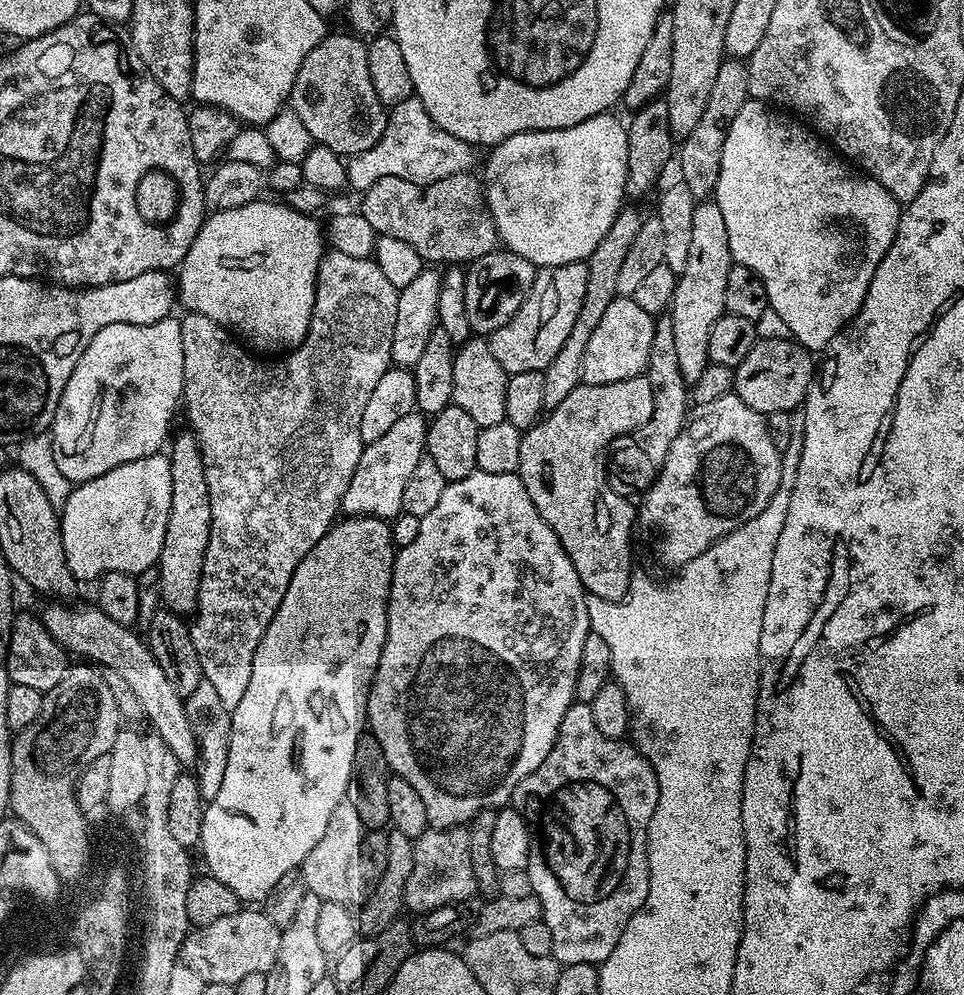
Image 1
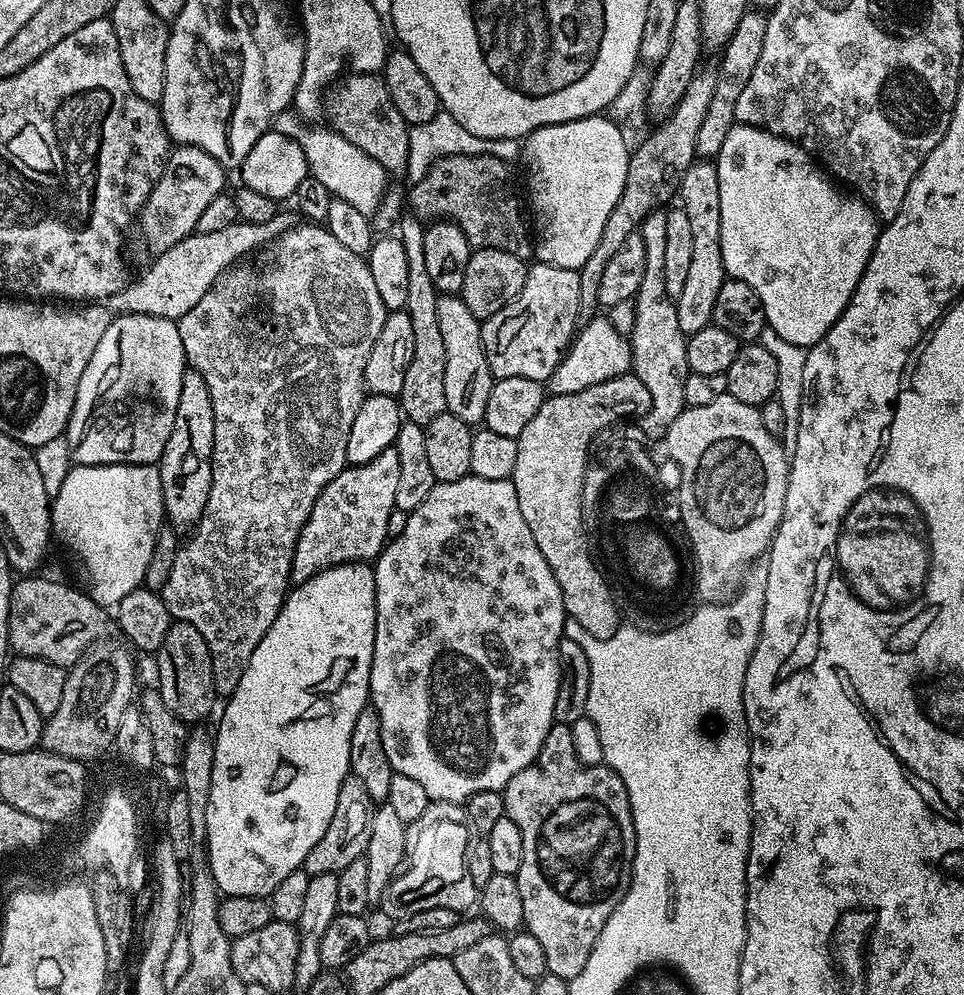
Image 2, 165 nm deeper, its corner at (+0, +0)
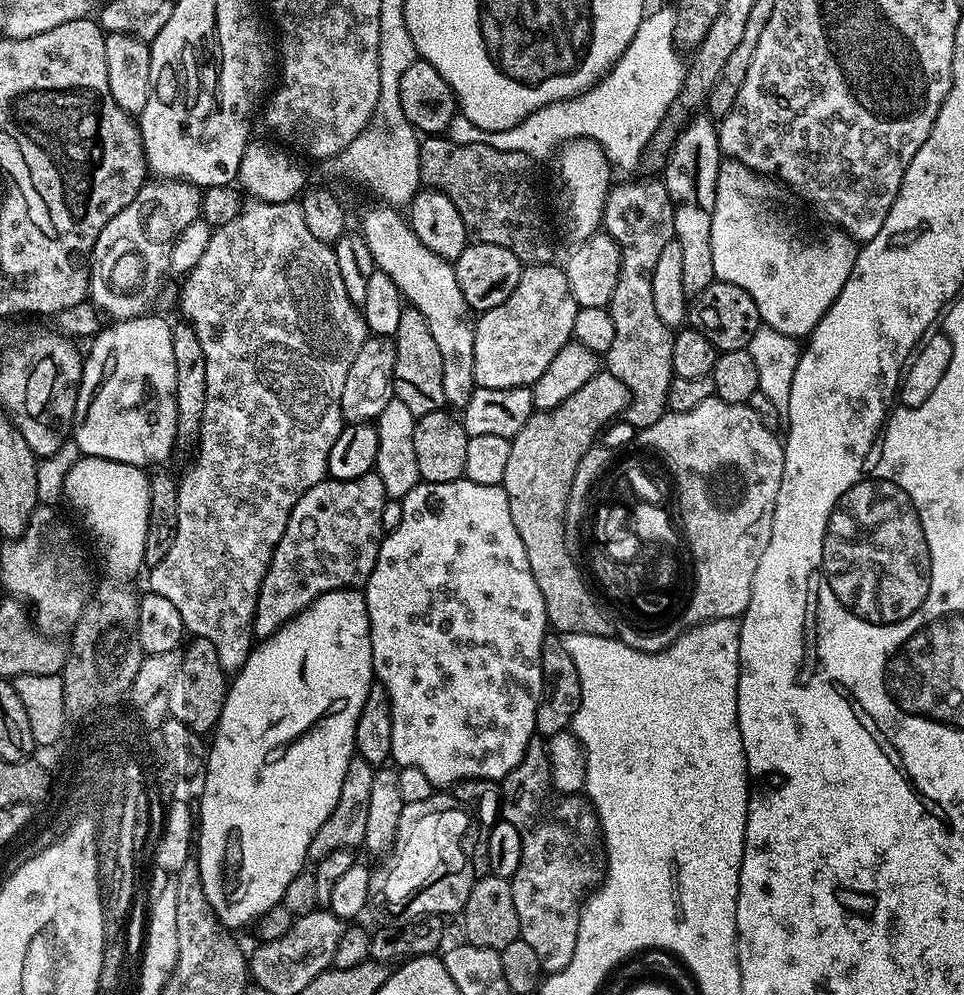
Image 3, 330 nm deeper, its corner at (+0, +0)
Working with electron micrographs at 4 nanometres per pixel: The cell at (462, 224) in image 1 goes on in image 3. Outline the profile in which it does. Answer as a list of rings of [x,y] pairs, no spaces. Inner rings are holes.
[[[428,134],[420,142],[421,181],[458,206],[473,241],[506,246],[524,266],[554,260],[548,220],[540,213],[536,168],[537,161],[524,152],[494,150],[485,144],[455,144],[444,134]]]

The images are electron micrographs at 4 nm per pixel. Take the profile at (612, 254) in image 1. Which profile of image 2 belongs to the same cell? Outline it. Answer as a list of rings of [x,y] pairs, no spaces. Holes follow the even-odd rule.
[[[701,67],[694,74],[694,78],[690,78],[690,86],[686,94],[682,94],[682,102],[678,102],[675,110],[637,148],[635,145],[631,149],[626,170],[626,186],[622,186],[622,198],[618,198],[618,206],[610,210],[610,218],[606,218],[606,226],[602,229],[602,238],[598,238],[598,246],[594,246],[594,254],[590,254],[590,258],[586,258],[586,262],[578,270],[581,321],[591,320],[600,308],[598,286],[602,282],[602,270],[606,270],[606,262],[610,262],[610,258],[622,247],[622,242],[630,238],[630,234],[640,231],[640,224],[651,212],[663,209],[677,199],[682,178],[686,178],[686,170],[690,170],[698,156],[695,143],[709,103],[714,99],[715,82],[716,68]]]

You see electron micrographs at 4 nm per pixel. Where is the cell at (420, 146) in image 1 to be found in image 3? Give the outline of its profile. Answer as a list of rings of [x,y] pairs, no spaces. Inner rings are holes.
[[[672,8],[649,11],[612,69],[585,92],[542,106],[518,126],[510,126],[510,130],[482,130],[482,126],[474,126],[470,118],[458,114],[446,135],[455,144],[485,144],[494,146],[494,150],[524,152],[537,162],[547,156],[555,157],[556,148],[563,149],[569,142],[592,141],[605,153],[610,165],[617,169],[636,168],[664,119],[669,119],[684,81],[686,64],[683,59],[680,61],[675,26],[676,13]]]

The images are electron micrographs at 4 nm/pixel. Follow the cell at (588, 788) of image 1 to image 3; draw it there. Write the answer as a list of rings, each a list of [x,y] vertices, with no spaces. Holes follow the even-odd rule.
[[[537,734],[526,746],[526,754],[522,762],[518,762],[518,766],[514,766],[514,770],[510,770],[510,774],[504,777],[500,784],[500,816],[506,822],[510,822],[510,826],[514,826],[514,830],[518,830],[522,838],[522,862],[518,862],[518,870],[511,879],[514,910],[518,910],[520,939],[533,948],[540,963],[541,973],[557,972],[562,970],[566,962],[570,962],[570,958],[574,956],[582,897],[598,876],[598,868],[596,872],[596,852],[598,856],[596,813],[579,795],[560,799],[554,795],[548,779],[546,740],[545,737]]]

